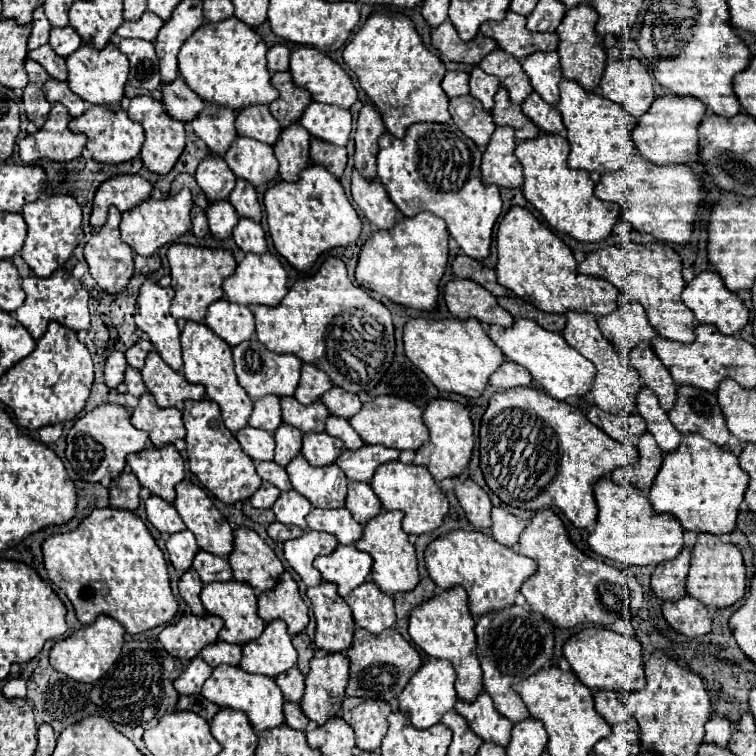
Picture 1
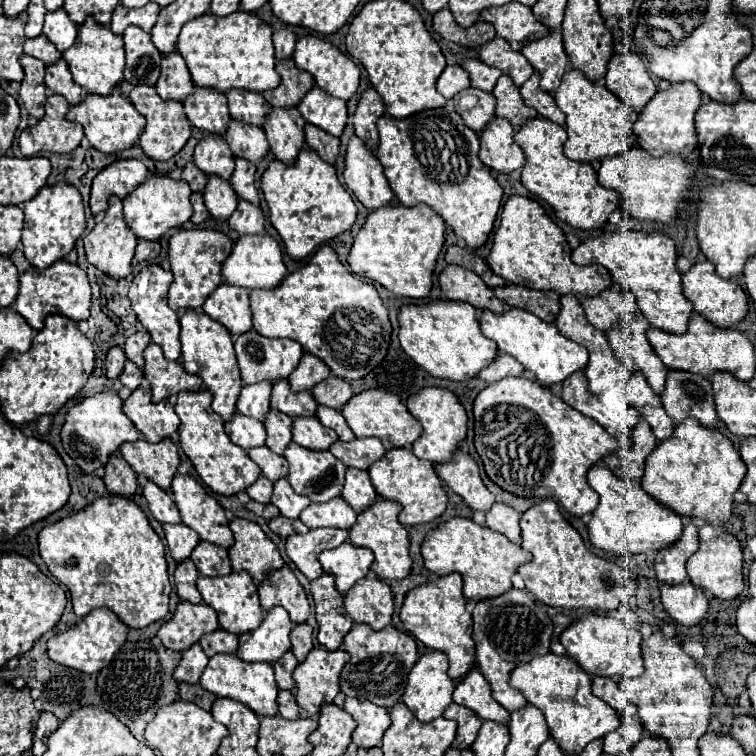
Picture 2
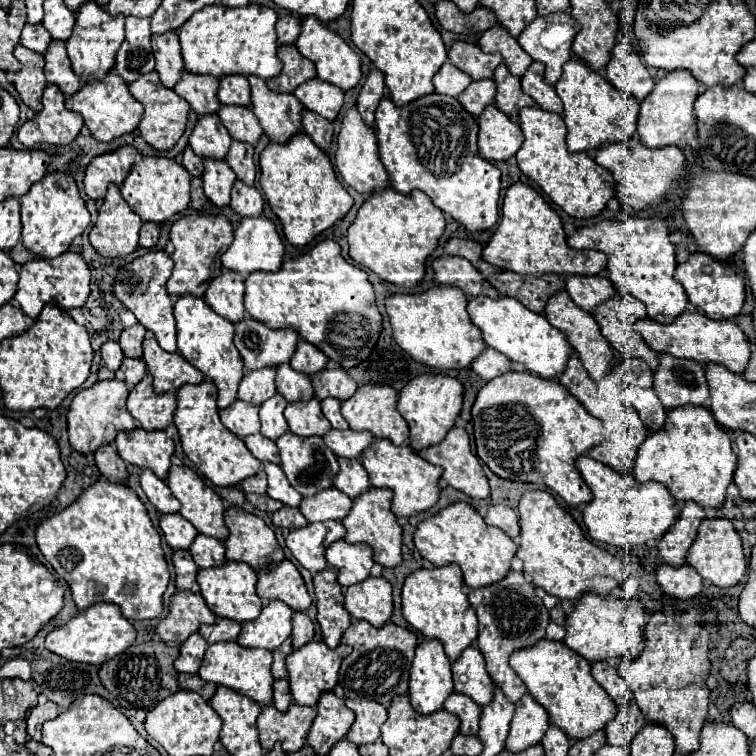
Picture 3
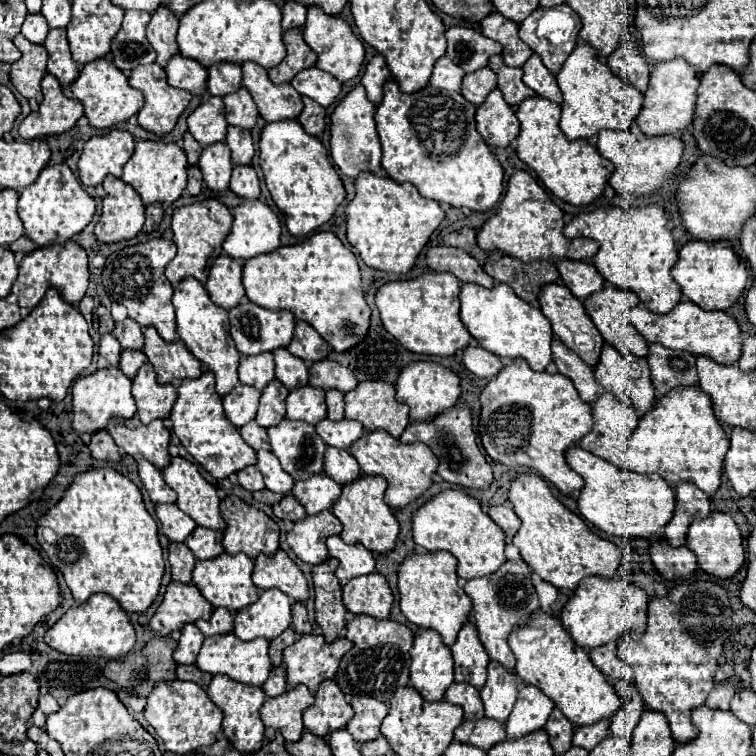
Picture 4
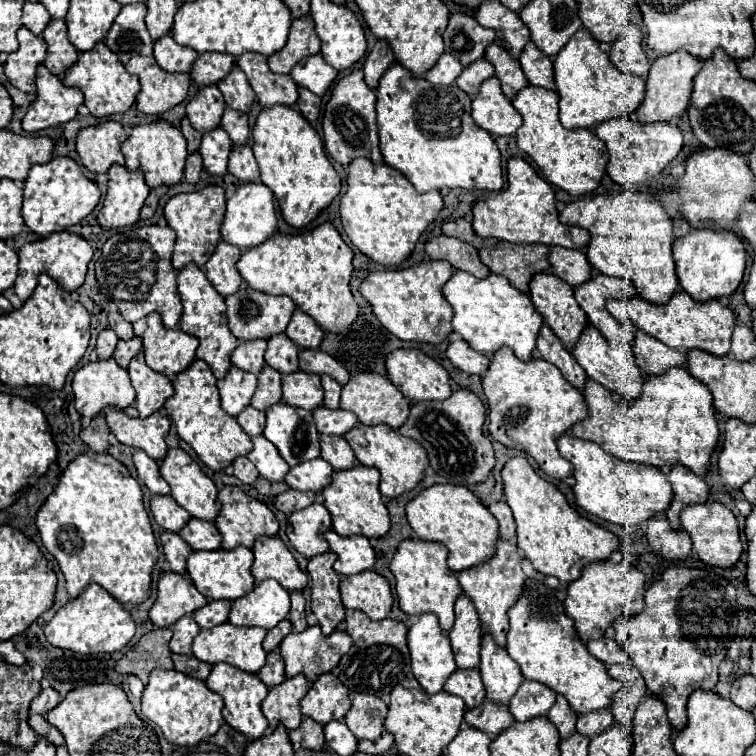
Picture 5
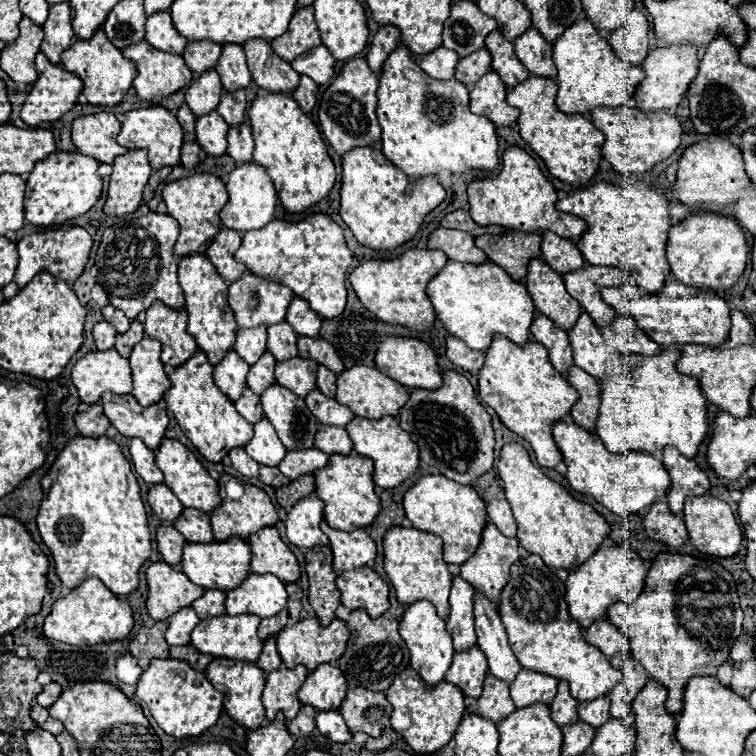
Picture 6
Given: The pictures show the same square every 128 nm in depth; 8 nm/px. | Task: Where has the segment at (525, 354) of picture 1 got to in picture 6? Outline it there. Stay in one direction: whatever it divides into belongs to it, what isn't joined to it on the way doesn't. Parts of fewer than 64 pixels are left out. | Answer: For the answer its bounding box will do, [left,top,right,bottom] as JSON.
[428,260,536,352]

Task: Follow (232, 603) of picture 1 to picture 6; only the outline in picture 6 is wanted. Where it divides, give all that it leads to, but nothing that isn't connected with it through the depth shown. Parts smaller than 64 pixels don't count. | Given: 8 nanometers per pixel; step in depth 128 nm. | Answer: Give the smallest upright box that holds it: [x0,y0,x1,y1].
[182,540,250,592]

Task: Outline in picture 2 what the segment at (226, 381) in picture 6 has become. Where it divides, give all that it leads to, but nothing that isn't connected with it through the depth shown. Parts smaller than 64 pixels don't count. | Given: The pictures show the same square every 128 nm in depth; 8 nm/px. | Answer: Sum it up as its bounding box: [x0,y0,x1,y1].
[226,414,266,448]

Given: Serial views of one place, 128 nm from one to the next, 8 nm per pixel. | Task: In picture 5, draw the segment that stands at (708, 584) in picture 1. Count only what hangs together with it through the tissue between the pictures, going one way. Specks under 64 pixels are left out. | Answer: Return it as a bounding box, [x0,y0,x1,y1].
[680,502,742,568]

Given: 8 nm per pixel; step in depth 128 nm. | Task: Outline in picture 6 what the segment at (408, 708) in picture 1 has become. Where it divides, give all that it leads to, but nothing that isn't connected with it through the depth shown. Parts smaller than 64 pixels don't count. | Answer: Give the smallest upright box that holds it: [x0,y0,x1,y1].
[400,600,454,686]

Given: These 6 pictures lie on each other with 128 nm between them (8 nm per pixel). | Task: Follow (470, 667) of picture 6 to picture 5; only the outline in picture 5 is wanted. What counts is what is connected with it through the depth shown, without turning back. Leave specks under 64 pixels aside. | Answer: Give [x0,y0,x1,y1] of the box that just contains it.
[444,670,484,708]

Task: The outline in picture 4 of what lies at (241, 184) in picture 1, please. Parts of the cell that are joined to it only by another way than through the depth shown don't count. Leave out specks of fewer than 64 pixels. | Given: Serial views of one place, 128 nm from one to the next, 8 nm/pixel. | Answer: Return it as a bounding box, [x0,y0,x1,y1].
[226,126,254,166]

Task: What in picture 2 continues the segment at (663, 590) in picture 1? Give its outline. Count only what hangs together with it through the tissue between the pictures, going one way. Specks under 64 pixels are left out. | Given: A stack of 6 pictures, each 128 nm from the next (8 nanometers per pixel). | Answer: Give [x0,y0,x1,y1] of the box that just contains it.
[654,522,698,584]

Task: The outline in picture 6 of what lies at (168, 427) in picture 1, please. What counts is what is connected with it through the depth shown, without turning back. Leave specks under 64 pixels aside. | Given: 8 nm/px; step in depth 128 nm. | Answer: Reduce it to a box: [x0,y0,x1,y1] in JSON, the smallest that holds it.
[130,336,170,406]

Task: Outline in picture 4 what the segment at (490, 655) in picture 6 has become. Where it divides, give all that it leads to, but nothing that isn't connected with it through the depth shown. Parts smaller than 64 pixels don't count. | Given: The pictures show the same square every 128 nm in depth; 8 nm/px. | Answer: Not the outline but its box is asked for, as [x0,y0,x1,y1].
[480,662,520,722]

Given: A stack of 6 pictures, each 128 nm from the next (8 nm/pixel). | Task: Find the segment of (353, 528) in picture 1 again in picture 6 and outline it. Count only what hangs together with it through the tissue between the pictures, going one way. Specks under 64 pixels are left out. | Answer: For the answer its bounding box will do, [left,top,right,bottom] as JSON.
[280,448,330,480]

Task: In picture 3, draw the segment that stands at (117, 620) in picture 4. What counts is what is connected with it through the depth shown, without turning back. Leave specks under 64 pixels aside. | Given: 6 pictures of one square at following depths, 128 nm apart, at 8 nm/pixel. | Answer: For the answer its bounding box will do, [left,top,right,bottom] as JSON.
[46,602,136,666]

